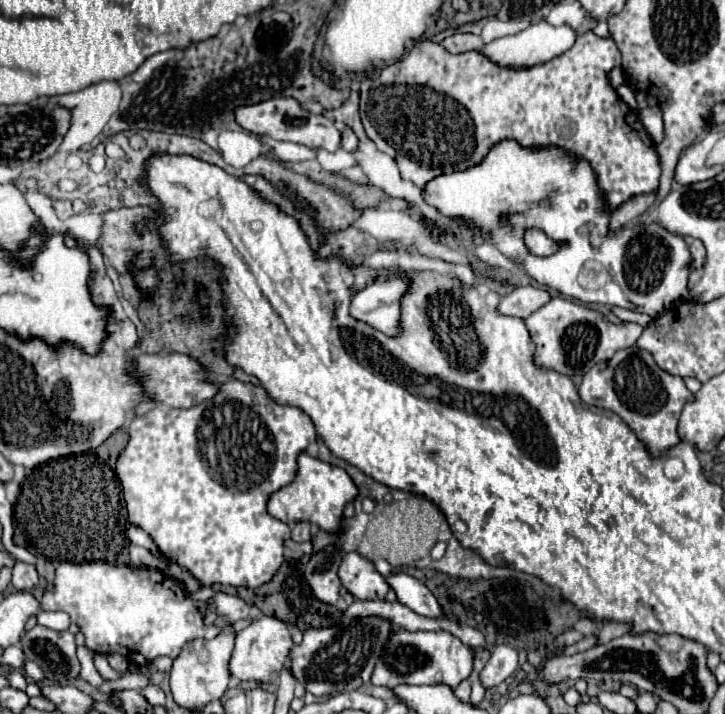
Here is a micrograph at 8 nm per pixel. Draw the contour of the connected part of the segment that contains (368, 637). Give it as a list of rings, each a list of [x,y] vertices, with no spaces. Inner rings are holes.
[[[360,618],[336,628],[308,628],[304,632],[302,644],[292,646],[290,650],[290,672],[296,682],[302,684],[306,692],[314,696],[330,696],[338,692],[358,690],[362,684],[370,682],[372,668],[382,652],[384,642],[392,626],[388,620],[380,618]]]

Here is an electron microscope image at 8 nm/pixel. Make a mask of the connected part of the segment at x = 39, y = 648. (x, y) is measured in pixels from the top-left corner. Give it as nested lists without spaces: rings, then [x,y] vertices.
[[[36,626],[22,636],[22,652],[36,662],[46,680],[52,684],[68,684],[78,678],[80,662],[76,658],[76,642],[70,632],[54,632]]]

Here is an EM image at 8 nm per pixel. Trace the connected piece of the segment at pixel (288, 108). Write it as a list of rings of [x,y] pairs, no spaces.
[[[276,98],[276,100],[268,100],[264,104],[256,104],[256,106],[242,106],[236,108],[236,122],[252,132],[252,134],[260,134],[260,136],[270,136],[274,140],[286,140],[286,142],[296,142],[302,144],[310,150],[326,150],[326,152],[336,152],[342,146],[342,134],[340,130],[334,126],[334,120],[328,120],[324,116],[316,116],[308,110],[304,110],[296,100],[292,98]]]

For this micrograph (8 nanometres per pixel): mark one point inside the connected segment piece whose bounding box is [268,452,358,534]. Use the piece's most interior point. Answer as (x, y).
(319, 495)

